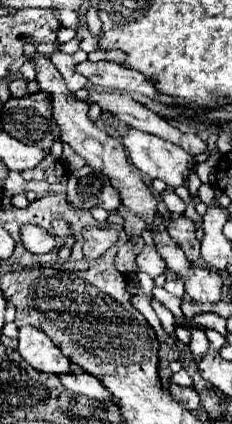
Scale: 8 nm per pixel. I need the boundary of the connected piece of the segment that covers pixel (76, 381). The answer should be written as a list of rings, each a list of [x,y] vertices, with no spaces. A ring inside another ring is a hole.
[[[71,364],[71,372],[69,374],[61,374],[61,382],[65,388],[73,390],[75,394],[99,400],[99,402],[109,402],[113,400],[111,392],[105,388],[105,384],[101,384],[99,378],[83,372],[77,364]]]

